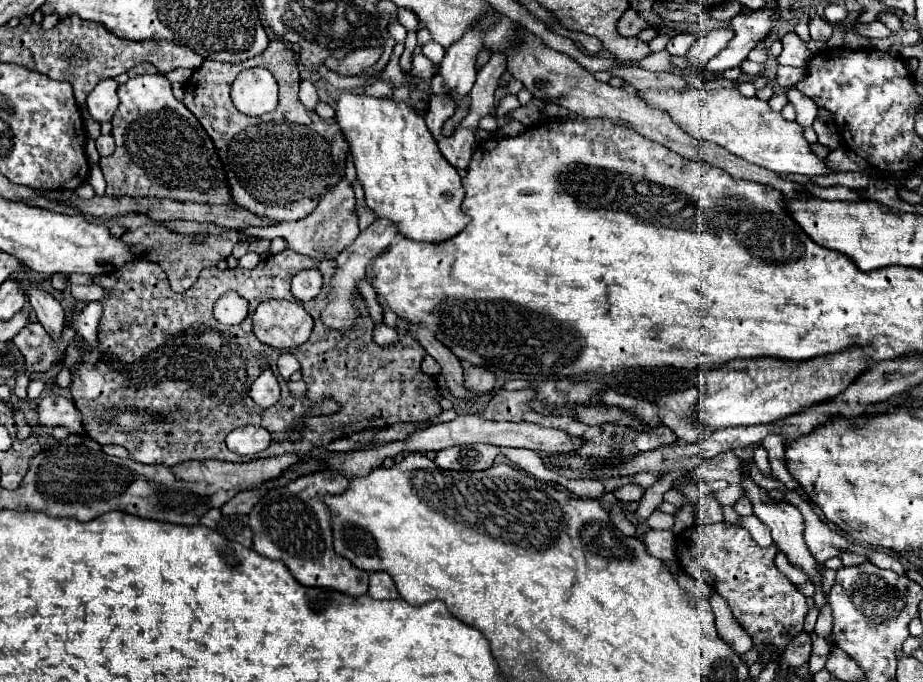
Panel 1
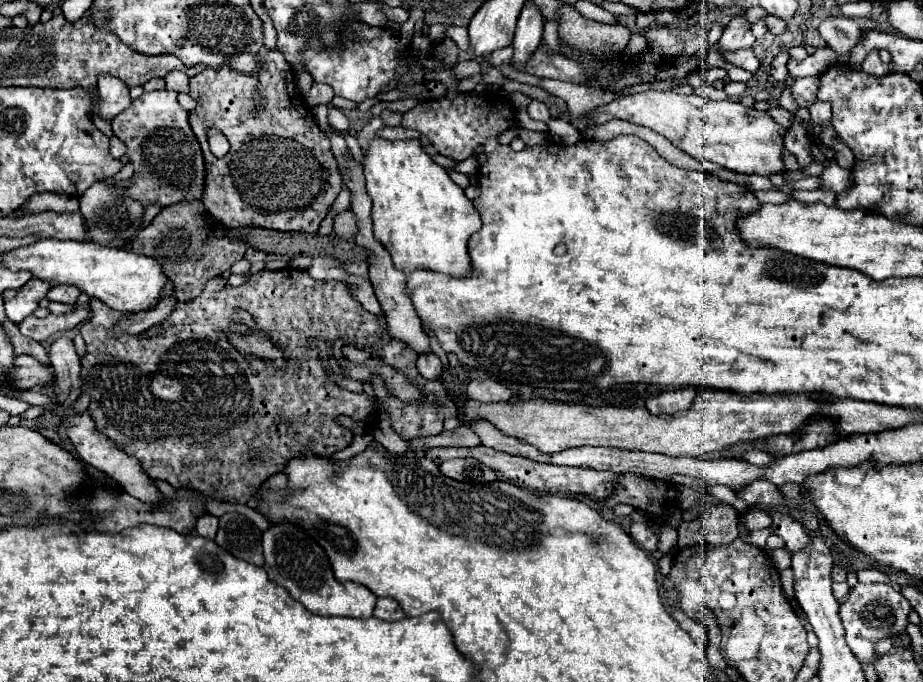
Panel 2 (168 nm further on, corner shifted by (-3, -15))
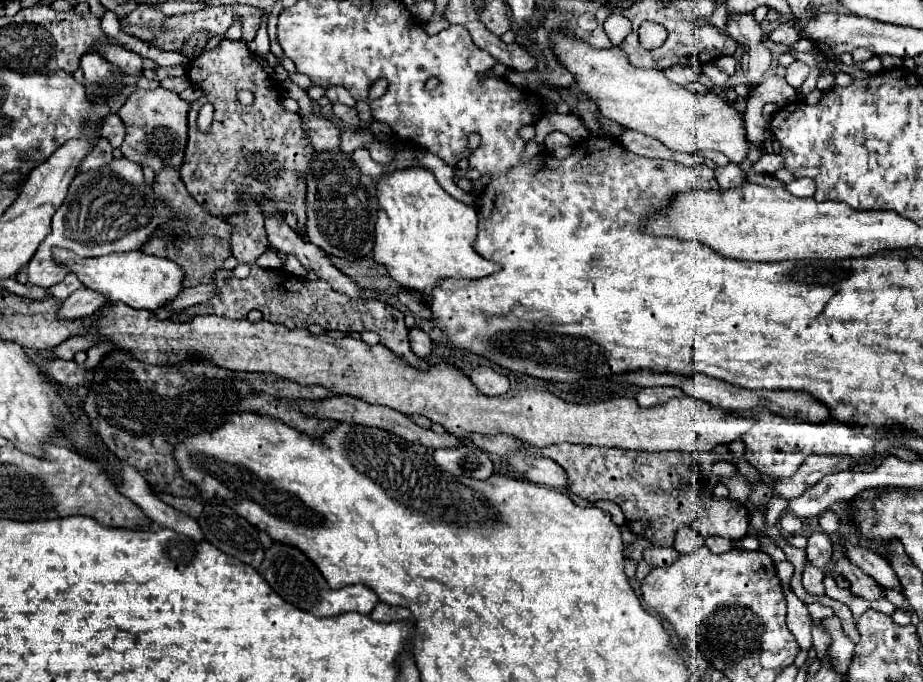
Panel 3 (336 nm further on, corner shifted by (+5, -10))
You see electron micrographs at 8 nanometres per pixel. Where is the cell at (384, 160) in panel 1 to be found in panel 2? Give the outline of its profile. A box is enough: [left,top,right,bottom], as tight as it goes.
[364,138,482,276]

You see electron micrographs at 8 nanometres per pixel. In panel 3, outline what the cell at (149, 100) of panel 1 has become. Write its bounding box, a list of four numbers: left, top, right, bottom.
[116,87,190,175]

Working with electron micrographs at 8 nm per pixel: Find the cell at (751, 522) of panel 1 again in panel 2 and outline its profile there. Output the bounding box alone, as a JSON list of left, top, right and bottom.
[770,550,790,570]

